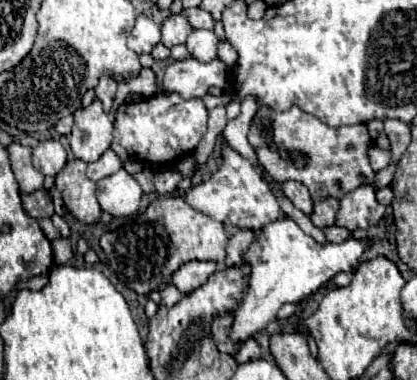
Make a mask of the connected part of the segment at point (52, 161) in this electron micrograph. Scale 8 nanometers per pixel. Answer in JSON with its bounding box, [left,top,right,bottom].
[33,140,67,176]

